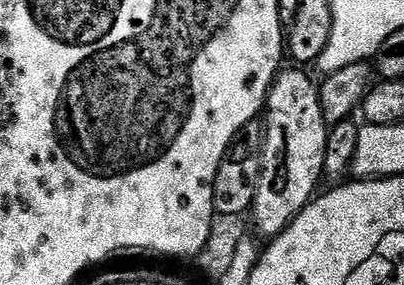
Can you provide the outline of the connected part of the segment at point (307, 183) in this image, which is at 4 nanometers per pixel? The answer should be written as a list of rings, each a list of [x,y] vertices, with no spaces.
[[[283,69],[274,79],[274,85],[270,88],[270,95],[266,97],[264,107],[264,141],[262,144],[262,171],[258,177],[258,187],[252,207],[254,214],[254,226],[266,237],[273,240],[290,225],[290,221],[297,216],[306,205],[315,197],[319,189],[318,181],[323,181],[322,165],[324,164],[324,148],[328,127],[324,120],[324,112],[320,108],[320,96],[318,86],[308,75],[305,69]]]

